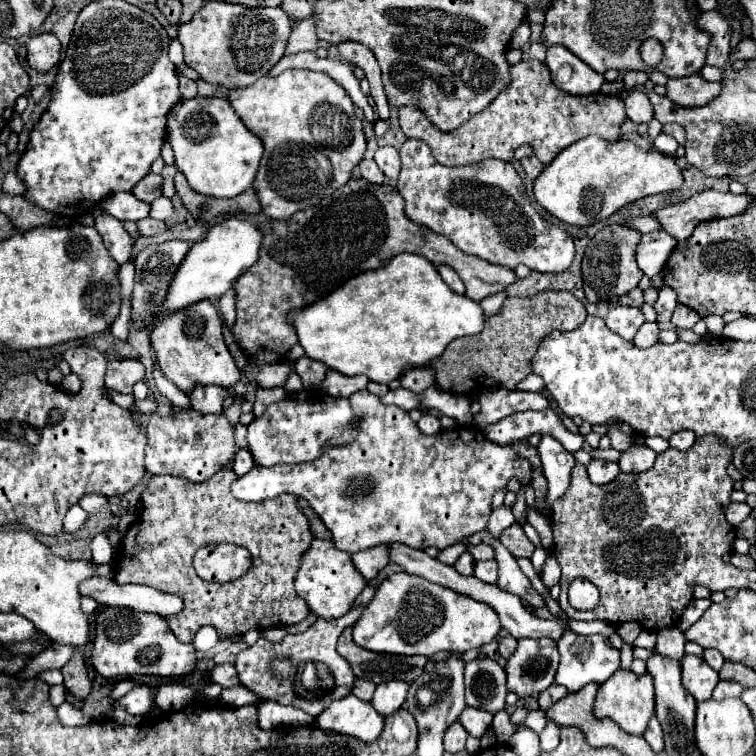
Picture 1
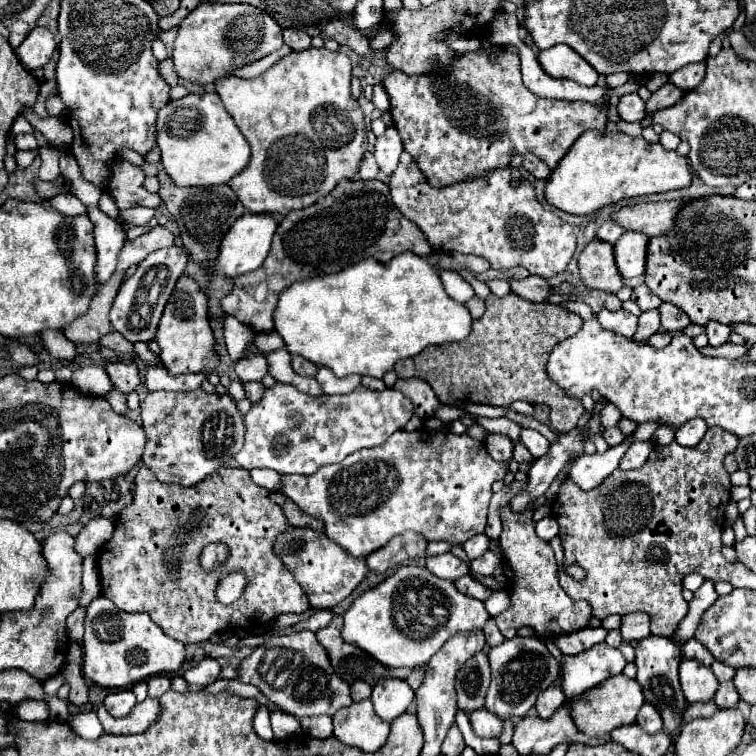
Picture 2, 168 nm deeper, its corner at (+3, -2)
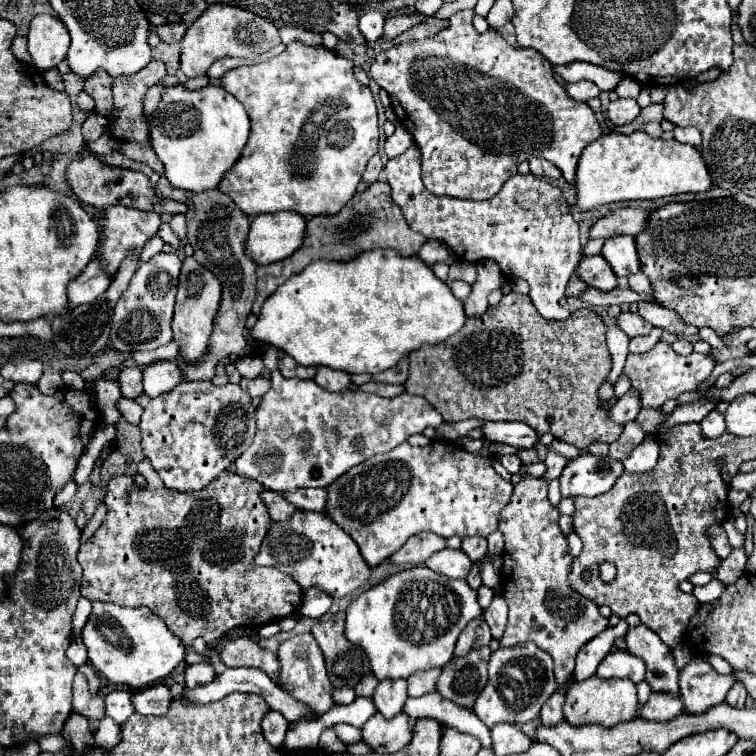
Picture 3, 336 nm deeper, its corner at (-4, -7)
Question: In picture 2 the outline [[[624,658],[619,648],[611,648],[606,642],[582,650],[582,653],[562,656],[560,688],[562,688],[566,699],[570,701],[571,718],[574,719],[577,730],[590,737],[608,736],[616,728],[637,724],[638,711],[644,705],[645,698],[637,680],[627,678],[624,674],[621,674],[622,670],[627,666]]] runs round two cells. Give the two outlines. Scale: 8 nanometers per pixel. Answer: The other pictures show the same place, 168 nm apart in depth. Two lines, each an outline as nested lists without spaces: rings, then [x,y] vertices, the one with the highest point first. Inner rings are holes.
[[[606,642],[582,653],[563,655],[559,685],[566,699],[582,696],[607,678],[621,673],[627,666],[624,658],[619,648],[611,648]]]
[[[615,674],[604,682],[588,690],[588,692],[569,699],[571,718],[574,719],[577,730],[588,736],[608,736],[616,729],[637,724],[638,711],[645,703],[644,693],[637,680],[627,678],[624,674]]]

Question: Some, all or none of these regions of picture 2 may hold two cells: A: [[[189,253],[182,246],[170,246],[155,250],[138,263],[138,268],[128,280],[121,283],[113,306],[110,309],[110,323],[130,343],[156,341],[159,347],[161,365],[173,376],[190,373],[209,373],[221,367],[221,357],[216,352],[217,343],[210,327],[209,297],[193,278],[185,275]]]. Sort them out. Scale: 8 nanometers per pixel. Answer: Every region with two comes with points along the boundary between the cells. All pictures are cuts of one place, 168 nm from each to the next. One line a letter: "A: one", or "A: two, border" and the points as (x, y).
A: two, border (184, 275), (175, 283), (169, 295), (157, 323), (154, 339)

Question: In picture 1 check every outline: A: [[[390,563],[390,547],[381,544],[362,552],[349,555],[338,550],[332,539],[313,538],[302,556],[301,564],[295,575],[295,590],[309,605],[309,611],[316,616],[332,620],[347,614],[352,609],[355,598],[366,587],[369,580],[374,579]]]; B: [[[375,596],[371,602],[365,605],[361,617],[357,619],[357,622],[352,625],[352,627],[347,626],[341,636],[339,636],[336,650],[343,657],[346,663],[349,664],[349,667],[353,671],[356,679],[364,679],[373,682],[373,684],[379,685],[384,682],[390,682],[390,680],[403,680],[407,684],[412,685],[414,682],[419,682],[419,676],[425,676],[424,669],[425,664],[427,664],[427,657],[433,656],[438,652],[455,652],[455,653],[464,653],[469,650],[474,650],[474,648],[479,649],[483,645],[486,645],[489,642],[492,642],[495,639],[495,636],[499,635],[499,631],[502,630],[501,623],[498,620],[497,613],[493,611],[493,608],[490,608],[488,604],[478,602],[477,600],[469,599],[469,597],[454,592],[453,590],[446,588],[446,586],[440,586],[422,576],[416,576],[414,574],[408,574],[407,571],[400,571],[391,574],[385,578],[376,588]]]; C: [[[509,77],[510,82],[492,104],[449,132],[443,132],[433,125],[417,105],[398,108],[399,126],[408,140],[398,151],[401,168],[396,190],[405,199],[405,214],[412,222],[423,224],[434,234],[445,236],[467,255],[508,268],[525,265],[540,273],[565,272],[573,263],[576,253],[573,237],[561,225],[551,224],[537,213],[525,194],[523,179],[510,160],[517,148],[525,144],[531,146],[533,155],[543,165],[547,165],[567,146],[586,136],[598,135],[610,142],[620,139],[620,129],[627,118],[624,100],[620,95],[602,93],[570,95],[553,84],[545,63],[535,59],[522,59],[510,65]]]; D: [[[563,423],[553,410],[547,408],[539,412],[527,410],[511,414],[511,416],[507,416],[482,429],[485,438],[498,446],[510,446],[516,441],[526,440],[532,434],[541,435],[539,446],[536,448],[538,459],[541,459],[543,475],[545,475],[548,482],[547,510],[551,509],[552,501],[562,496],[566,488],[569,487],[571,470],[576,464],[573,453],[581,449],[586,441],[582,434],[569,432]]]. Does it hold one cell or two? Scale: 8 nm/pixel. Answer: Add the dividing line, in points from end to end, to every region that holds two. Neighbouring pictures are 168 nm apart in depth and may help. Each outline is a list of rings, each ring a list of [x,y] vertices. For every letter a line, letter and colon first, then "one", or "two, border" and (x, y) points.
A: two, border (350, 555), (352, 563), (367, 581)
B: two, border (352, 627), (352, 639), (366, 649), (400, 655), (420, 654), (426, 657)
C: two, border (408, 139), (420, 139), (443, 165), (466, 165), (489, 157), (509, 162)
D: two, border (541, 435), (547, 432), (572, 453)

